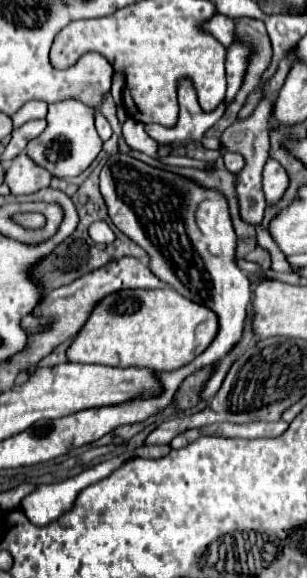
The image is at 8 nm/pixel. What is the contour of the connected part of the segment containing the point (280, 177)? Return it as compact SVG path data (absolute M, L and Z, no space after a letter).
M268 158L262 172L262 188L266 196L266 204L276 204L282 200L288 188L288 174L273 158Z

